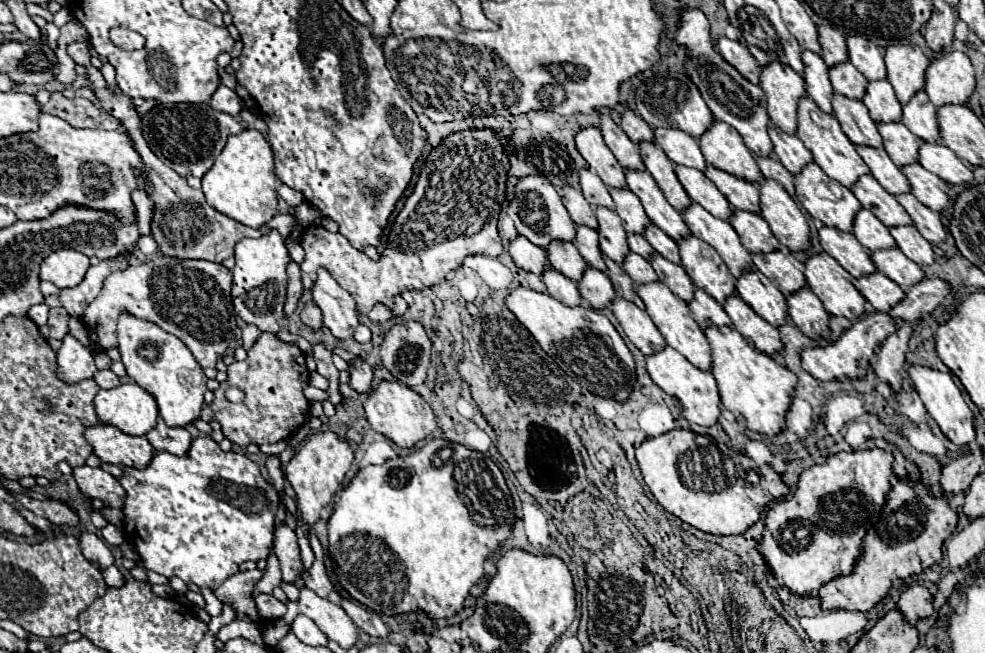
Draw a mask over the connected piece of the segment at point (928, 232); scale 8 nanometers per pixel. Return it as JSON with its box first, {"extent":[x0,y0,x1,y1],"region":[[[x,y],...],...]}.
{"extent":[897,194,945,242],"region":[[[897,194],[897,202],[907,210],[907,214],[913,220],[913,226],[921,232],[921,236],[929,242],[943,242],[945,240],[945,228],[941,224],[939,212],[929,210],[923,206],[913,194]]]}

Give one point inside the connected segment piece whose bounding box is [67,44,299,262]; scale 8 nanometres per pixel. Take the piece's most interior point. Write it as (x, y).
(184, 225)

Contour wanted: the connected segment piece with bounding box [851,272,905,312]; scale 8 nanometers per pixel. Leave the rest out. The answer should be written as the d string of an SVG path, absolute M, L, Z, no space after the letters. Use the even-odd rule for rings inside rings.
M873 272L861 278L851 278L851 282L871 302L871 306L877 312L889 312L897 302L905 298L905 292L881 272Z

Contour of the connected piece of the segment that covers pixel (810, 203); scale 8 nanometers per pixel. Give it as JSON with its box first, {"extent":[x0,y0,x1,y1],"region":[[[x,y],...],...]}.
{"extent":[795,162,861,232],"region":[[[809,162],[807,166],[803,166],[803,170],[799,174],[795,174],[795,190],[797,190],[799,202],[815,220],[821,220],[825,226],[833,226],[843,232],[851,232],[853,218],[855,218],[857,210],[861,208],[859,200],[851,194],[849,188],[841,186],[839,182],[833,182],[815,162]]]}

